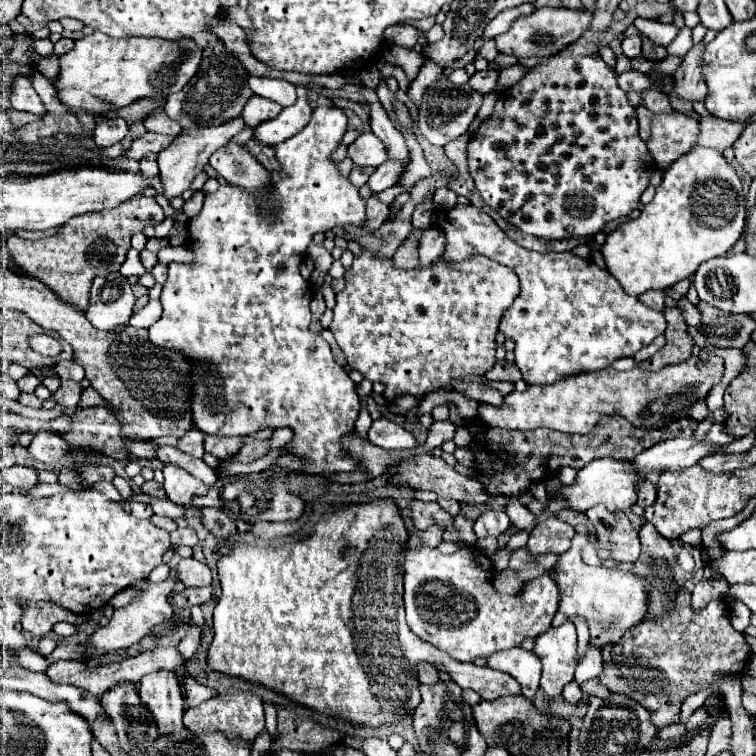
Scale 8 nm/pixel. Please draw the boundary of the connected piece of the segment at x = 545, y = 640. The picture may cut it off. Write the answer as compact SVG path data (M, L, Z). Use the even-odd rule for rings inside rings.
M572 622L550 628L534 640L532 652L542 662L540 688L546 692L546 696L562 696L564 686L574 680L576 648L576 628Z

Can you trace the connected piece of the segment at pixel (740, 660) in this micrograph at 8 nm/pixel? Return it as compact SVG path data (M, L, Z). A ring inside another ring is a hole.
M680 590L676 596L676 608L662 614L662 620L654 622L640 622L634 628L630 628L620 644L606 644L602 648L604 656L604 672L600 678L602 684L608 686L610 692L626 694L638 704L642 704L652 714L652 724L658 728L676 724L680 718L680 706L684 700L708 686L712 686L722 676L740 676L744 674L746 660L750 658L750 646L744 638L744 634L736 632L730 624L728 616L728 604L724 606L722 600L710 602L704 610L698 614L690 608L690 592Z

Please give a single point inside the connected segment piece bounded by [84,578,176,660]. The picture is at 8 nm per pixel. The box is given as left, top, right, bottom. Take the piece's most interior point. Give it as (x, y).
(128, 625)

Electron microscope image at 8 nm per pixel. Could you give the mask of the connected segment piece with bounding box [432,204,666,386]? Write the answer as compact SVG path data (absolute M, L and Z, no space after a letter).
M472 204L454 208L442 208L434 210L434 228L444 232L446 238L446 250L442 254L442 260L446 264L456 264L462 260L468 260L474 254L482 254L498 264L504 264L512 268L520 278L520 294L508 308L508 312L502 314L500 320L500 332L510 338L516 348L514 354L518 358L518 370L522 372L524 380L528 384L554 384L578 370L602 370L610 366L614 360L624 356L634 356L640 348L648 346L656 336L664 334L666 320L662 312L656 312L652 308L646 308L638 298L628 296L618 280L598 268L590 258L580 258L572 252L532 252L516 242L512 242L498 224L482 210L474 208Z

